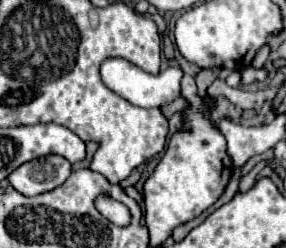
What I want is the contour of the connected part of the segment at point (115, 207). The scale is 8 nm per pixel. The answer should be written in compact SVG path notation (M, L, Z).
M101 194L95 200L95 208L101 212L101 216L105 216L115 226L129 226L131 224L129 208L125 208L125 204L113 200L109 194Z

